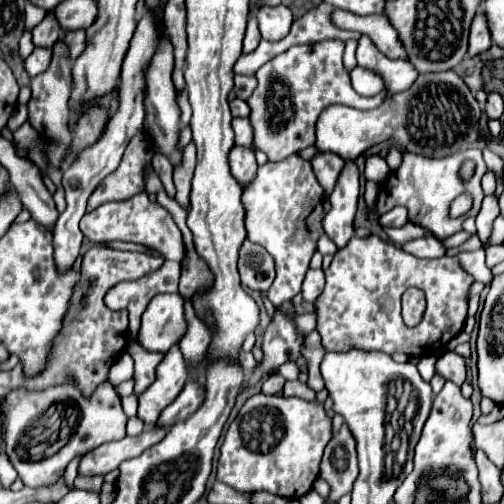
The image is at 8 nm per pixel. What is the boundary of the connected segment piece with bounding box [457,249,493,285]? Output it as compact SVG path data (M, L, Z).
M484 249L459 253L457 257L463 269L470 273L476 281L482 281L484 285L491 283L493 275L490 273L490 269L486 267L486 263L484 263Z

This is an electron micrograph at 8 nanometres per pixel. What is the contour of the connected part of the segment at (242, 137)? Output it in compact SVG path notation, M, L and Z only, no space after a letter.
M234 117L234 119L232 119L232 131L234 131L234 145L242 145L242 147L252 149L254 129L252 129L252 125L250 125L250 119Z

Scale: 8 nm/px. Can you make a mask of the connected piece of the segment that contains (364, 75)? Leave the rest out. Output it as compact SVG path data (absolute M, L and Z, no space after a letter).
M356 67L352 73L350 73L350 79L352 79L352 87L364 95L364 97L374 97L380 93L382 89L382 81L376 73L364 69L364 67Z

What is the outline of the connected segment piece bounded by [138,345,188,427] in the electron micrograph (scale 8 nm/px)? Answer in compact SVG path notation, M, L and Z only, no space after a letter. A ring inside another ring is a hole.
M174 345L166 353L164 361L158 365L156 381L140 395L138 417L144 421L146 427L156 425L160 413L164 411L166 405L170 405L178 397L186 379L188 379L188 369L186 369L184 357L178 345Z

